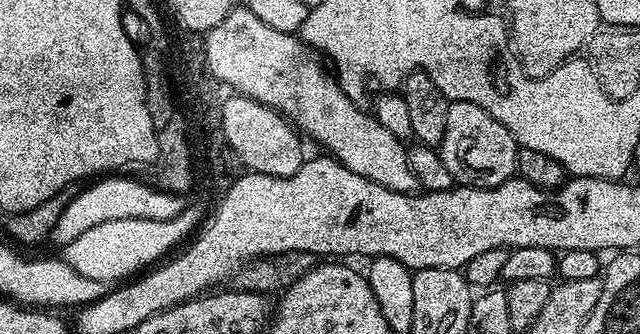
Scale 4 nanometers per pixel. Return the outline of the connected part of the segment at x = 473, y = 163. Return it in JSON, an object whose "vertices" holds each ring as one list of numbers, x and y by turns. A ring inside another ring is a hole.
{"vertices":[[455,100,447,110,447,130,443,134,439,151,443,166,451,170,454,181,467,188,494,188,514,179,517,172,517,140,487,110,475,106,475,102]]}

